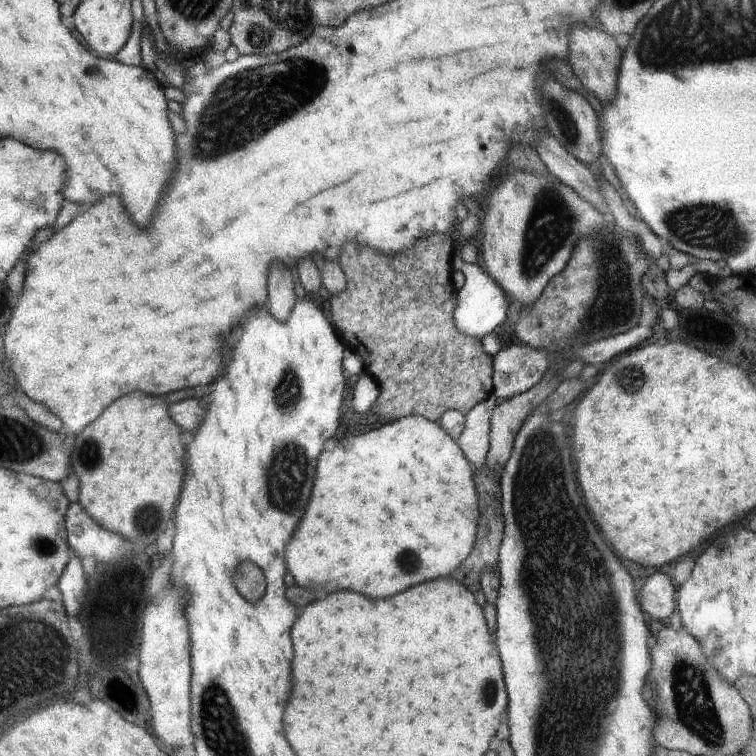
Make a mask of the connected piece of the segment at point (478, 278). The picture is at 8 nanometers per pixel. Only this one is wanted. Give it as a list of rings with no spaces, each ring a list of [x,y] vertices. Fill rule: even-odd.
[[[459,250],[454,254],[454,270],[461,271],[466,276],[465,284],[458,290],[458,304],[454,310],[456,327],[463,334],[474,339],[485,338],[487,334],[497,331],[497,328],[509,318],[510,298],[503,292],[502,286],[481,266],[468,263]]]

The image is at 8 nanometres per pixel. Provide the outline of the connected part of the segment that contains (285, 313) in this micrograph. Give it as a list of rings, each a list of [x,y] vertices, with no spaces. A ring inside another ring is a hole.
[[[273,264],[271,266],[268,297],[268,307],[271,314],[278,321],[288,321],[298,299],[295,296],[293,274],[291,274],[291,270],[287,266],[283,266],[283,264]]]

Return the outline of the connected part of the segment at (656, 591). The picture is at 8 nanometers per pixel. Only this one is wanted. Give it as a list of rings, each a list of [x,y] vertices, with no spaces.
[[[655,571],[643,582],[643,590],[639,596],[643,612],[647,612],[655,620],[665,620],[676,607],[673,597],[675,589],[676,585],[671,578]]]

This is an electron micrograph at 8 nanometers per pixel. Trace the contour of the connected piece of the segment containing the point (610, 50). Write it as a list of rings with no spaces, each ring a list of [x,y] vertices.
[[[597,26],[575,30],[571,40],[571,66],[584,87],[603,104],[611,104],[618,93],[623,52],[610,33]]]

